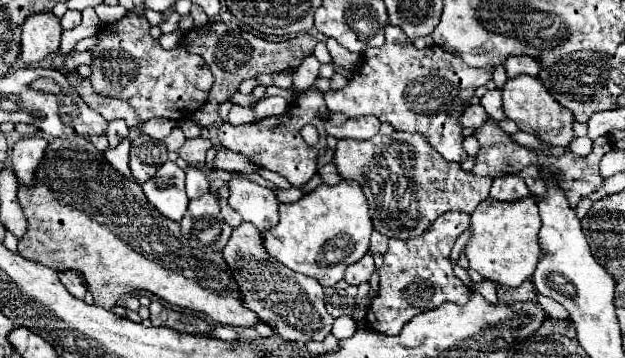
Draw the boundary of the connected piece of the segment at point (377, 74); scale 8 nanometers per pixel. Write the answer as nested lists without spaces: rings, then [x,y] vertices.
[[[387,24],[385,28],[385,44],[379,48],[371,48],[363,52],[363,62],[351,76],[345,88],[341,90],[329,90],[325,92],[325,102],[331,112],[343,112],[351,118],[355,116],[377,116],[381,122],[389,122],[395,130],[403,132],[421,132],[429,138],[431,146],[439,150],[439,154],[449,160],[449,162],[465,162],[467,152],[463,150],[463,126],[461,126],[461,116],[463,110],[469,106],[469,100],[473,98],[475,90],[491,80],[493,68],[471,68],[463,64],[457,56],[451,56],[451,52],[443,52],[439,46],[429,46],[429,48],[415,48],[413,44],[407,42],[403,32],[399,28],[393,28]]]

